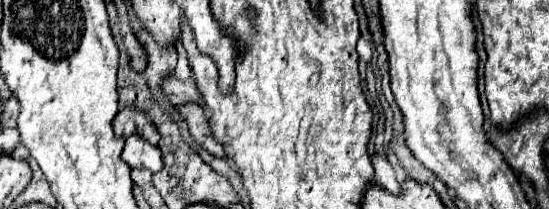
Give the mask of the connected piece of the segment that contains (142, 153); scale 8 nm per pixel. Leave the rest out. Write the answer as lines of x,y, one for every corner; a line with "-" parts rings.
139,135
127,137
121,157
131,169
149,169
151,173
157,173
163,167
163,159
161,159
159,147
147,143

